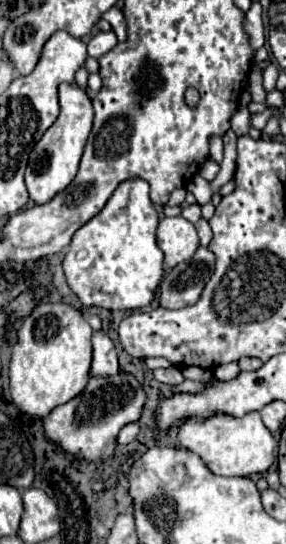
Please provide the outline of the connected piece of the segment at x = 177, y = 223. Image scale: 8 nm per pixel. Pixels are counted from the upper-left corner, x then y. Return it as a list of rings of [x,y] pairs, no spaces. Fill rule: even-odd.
[[[165,217],[157,227],[157,245],[165,255],[165,269],[173,269],[175,265],[193,257],[199,247],[199,237],[195,227],[179,217]]]

